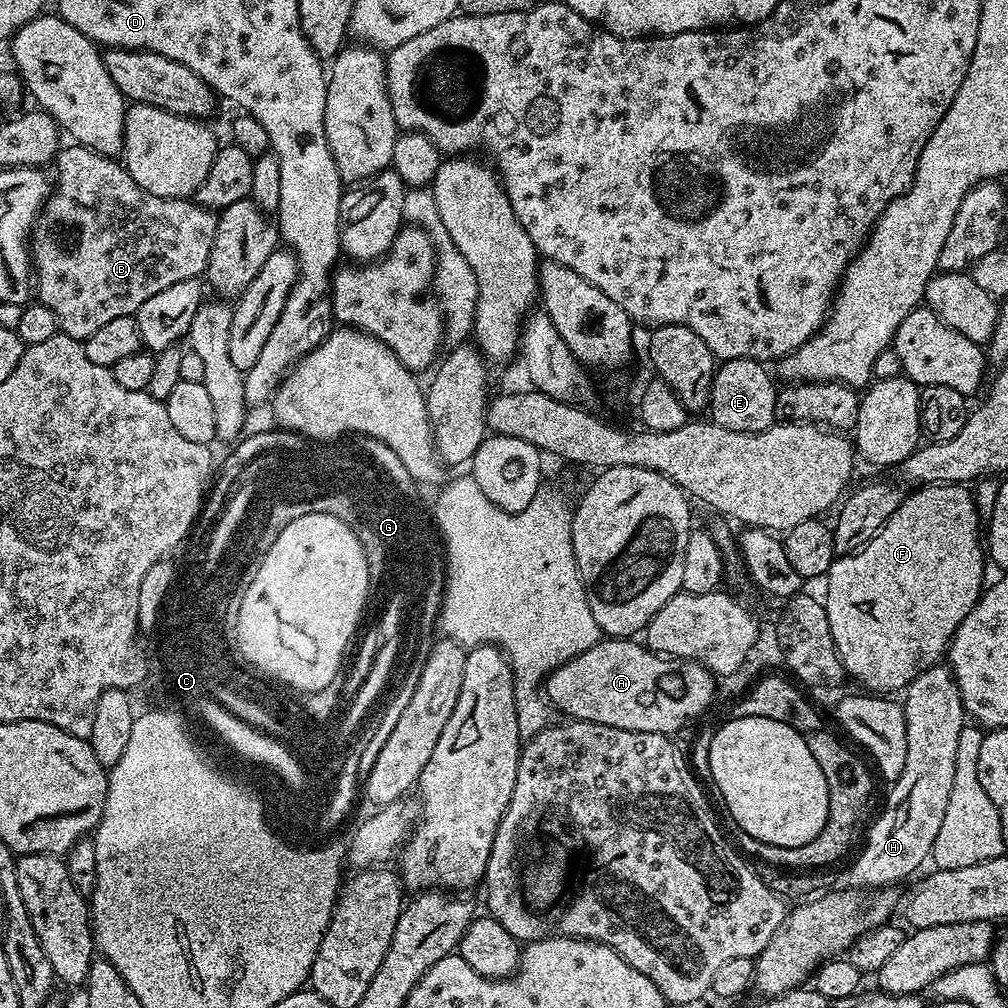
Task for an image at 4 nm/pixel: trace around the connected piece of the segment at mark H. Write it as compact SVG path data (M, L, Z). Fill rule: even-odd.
M890 806L890 810L882 810L878 820L873 824L866 844L855 860L850 878L861 888L875 890L898 884L898 881L916 871L924 860L932 853L933 844L944 819L942 810L946 806L936 806L936 816L900 816L900 806Z

